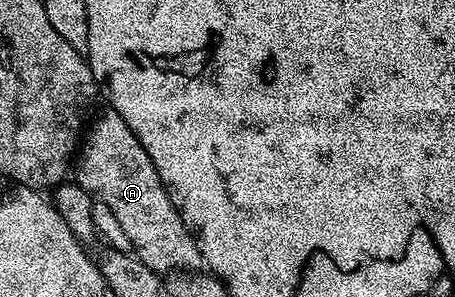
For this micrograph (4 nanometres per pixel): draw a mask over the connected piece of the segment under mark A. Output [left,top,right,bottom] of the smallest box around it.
[75,109,203,274]

